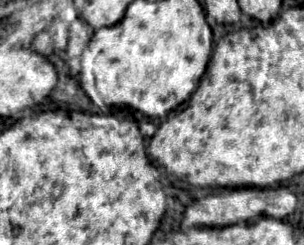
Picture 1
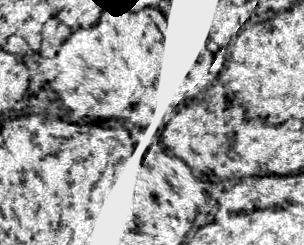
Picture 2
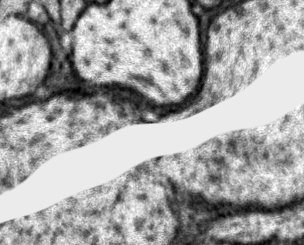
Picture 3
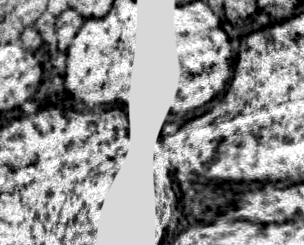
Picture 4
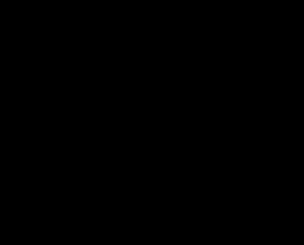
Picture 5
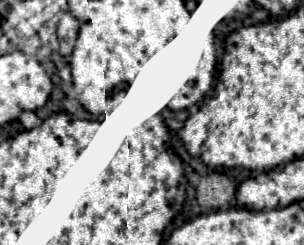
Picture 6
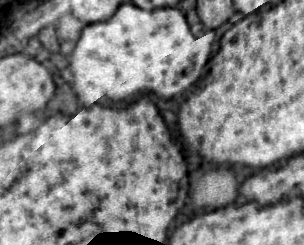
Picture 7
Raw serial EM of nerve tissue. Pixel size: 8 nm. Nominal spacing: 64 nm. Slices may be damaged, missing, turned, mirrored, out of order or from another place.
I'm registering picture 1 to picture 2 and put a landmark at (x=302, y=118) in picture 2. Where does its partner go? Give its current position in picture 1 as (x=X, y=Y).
(x=283, y=112)

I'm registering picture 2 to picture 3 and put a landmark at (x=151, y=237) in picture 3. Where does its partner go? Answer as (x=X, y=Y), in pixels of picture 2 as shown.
(x=172, y=214)

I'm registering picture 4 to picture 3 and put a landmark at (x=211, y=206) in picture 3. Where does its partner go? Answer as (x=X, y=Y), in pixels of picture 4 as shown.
(x=214, y=186)

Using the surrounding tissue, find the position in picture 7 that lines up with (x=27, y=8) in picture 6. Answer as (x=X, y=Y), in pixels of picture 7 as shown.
(x=25, y=11)

